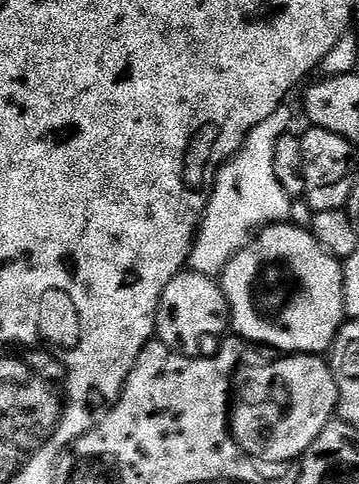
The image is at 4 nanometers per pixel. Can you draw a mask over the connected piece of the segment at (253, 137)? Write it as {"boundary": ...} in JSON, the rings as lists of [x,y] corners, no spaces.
{"boundary":[[[290,106],[278,107],[261,125],[257,125],[245,137],[241,149],[228,159],[215,175],[215,186],[212,187],[207,201],[207,210],[203,212],[203,218],[199,224],[199,230],[195,232],[195,242],[191,244],[190,270],[212,277],[222,276],[223,271],[233,261],[235,254],[251,242],[256,234],[272,223],[285,223],[292,218],[291,207],[293,201],[281,189],[277,177],[273,174],[273,145],[281,141],[281,137],[292,130]]]}

